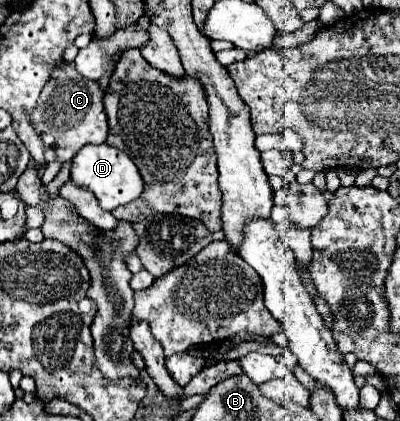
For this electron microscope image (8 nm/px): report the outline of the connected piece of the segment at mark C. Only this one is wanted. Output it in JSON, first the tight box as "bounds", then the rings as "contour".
{"bounds":[30,62,108,162],"contour":[[[62,62],[50,72],[50,80],[42,88],[38,106],[32,110],[30,120],[44,142],[46,162],[70,162],[84,144],[102,144],[108,136],[108,118],[104,112],[104,90],[96,80],[82,78],[74,64]]]}

